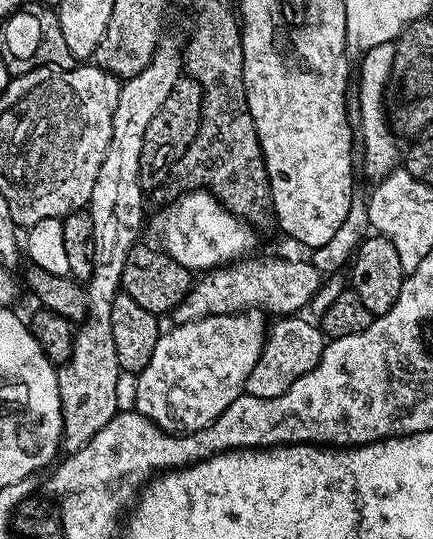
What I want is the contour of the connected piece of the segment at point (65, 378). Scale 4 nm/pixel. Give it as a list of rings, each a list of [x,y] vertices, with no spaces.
[[[163,41],[156,47],[149,65],[145,65],[139,75],[126,80],[119,88],[117,109],[113,109],[113,133],[109,137],[109,149],[105,149],[105,161],[101,161],[101,169],[97,169],[97,181],[93,181],[89,204],[93,217],[93,277],[85,281],[87,317],[74,332],[70,361],[58,368],[59,400],[63,410],[61,443],[68,452],[84,447],[93,433],[109,425],[111,418],[121,410],[121,372],[117,349],[113,349],[111,324],[113,301],[121,291],[119,282],[125,269],[125,257],[129,257],[129,249],[136,246],[138,239],[135,238],[143,227],[145,190],[139,180],[139,169],[145,133],[149,129],[149,121],[173,93],[173,87],[184,71],[184,52]]]

